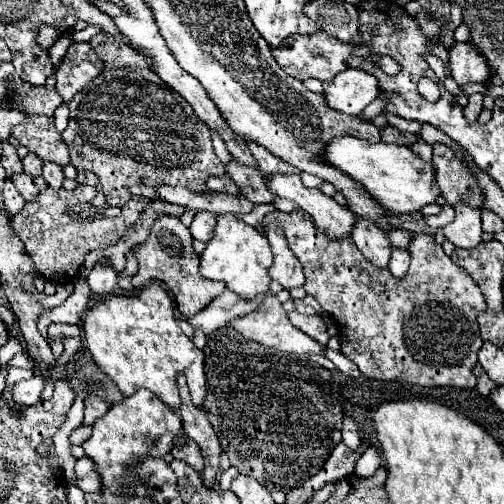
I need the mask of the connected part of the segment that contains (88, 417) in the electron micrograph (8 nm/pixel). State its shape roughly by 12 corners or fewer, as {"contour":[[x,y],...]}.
{"contour":[[99,395],[85,397],[83,425],[93,425],[111,405]]}

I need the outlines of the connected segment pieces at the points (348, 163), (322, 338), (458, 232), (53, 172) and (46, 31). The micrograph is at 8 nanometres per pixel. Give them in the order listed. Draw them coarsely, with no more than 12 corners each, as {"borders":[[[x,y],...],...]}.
{"borders":[[[331,139],[321,159],[393,215],[439,195],[409,147]],[[297,311],[289,313],[289,321],[327,345],[329,335],[319,315],[305,317]],[[465,201],[445,237],[463,249],[481,243],[481,211]],[[53,161],[43,163],[47,185],[61,187],[63,167]],[[43,27],[37,35],[39,45],[45,49],[55,43],[61,31]]]}

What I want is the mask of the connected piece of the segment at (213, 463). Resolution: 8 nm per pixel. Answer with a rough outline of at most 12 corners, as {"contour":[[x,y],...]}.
{"contour":[[185,375],[177,377],[179,415],[187,437],[203,451],[203,483],[213,487],[221,455],[205,411],[191,401]]}

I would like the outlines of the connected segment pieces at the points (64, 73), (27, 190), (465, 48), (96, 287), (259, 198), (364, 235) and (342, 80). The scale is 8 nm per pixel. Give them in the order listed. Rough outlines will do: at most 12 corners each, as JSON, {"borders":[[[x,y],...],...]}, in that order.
{"borders":[[[71,43],[55,71],[65,103],[103,71],[91,43]],[[13,175],[15,187],[27,201],[39,193],[31,175]],[[469,43],[449,49],[447,69],[459,85],[485,83],[487,61]],[[99,261],[87,277],[97,295],[117,289],[119,273]],[[241,163],[227,167],[229,177],[255,205],[277,199],[259,171]],[[357,219],[351,239],[377,267],[387,267],[391,245],[371,221]],[[345,69],[323,83],[327,105],[361,115],[379,95],[379,81]]]}

